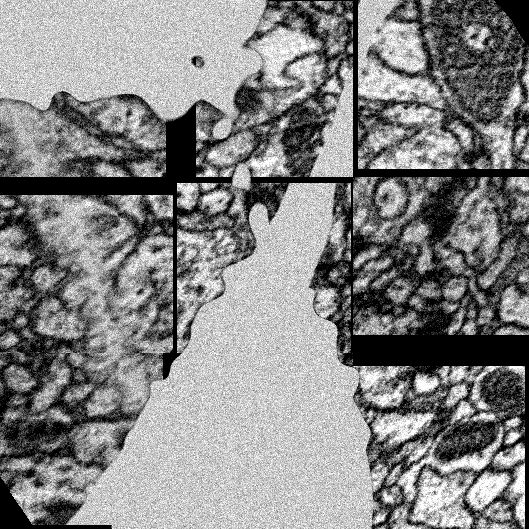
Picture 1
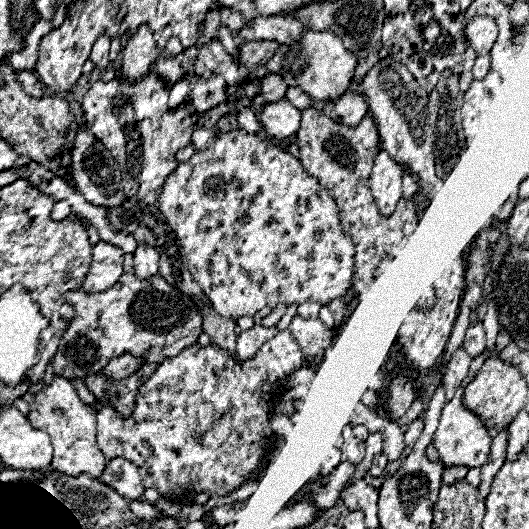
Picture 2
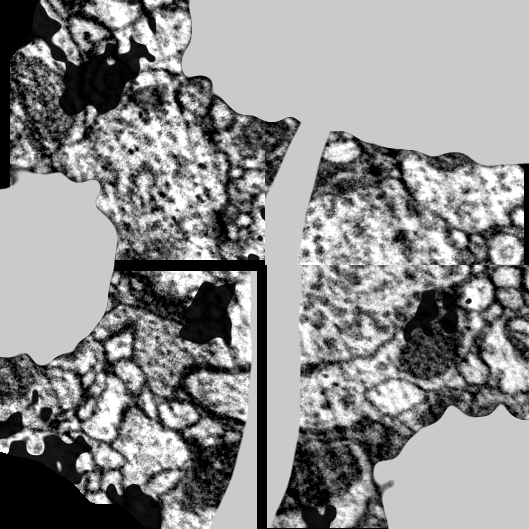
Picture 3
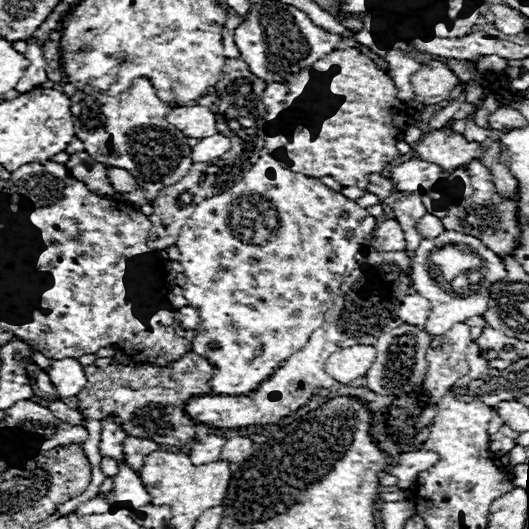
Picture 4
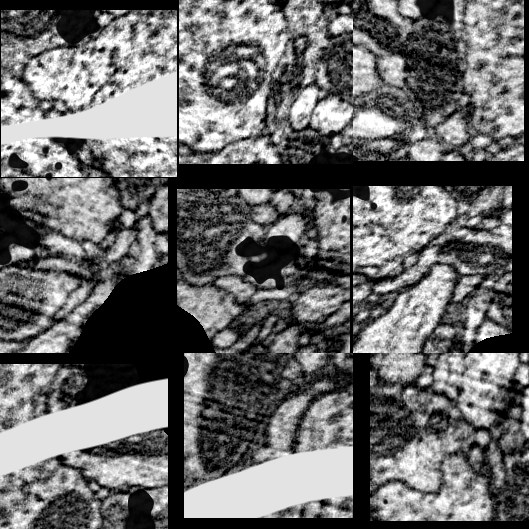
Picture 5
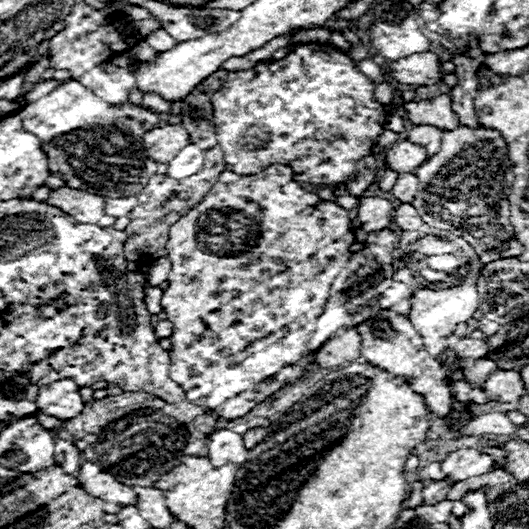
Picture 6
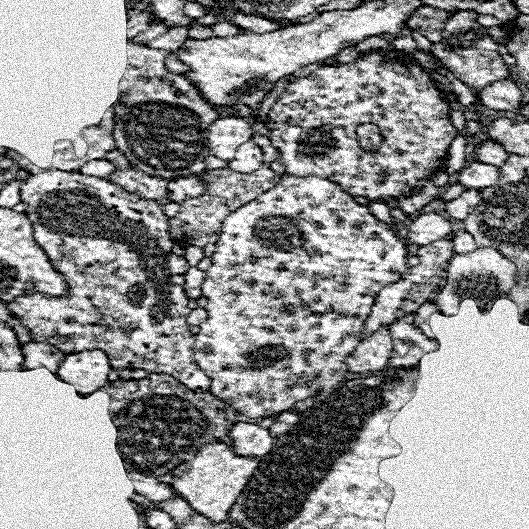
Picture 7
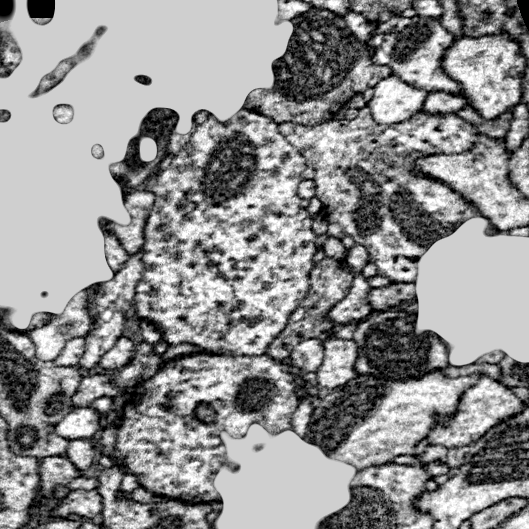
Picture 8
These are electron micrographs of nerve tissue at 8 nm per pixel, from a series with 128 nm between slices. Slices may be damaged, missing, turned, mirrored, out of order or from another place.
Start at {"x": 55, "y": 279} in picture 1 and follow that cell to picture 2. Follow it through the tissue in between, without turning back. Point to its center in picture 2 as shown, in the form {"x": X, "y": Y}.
{"x": 171, "y": 69}

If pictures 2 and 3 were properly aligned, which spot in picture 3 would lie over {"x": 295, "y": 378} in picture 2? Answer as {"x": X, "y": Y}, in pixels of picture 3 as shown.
{"x": 161, "y": 280}

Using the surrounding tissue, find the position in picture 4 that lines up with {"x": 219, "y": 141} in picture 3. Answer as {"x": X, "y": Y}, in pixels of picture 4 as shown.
{"x": 123, "y": 199}

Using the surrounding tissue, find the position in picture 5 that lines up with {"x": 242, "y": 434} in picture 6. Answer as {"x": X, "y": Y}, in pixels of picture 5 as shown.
{"x": 301, "y": 380}

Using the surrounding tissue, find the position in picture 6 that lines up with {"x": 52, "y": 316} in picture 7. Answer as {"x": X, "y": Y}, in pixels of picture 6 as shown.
{"x": 18, "y": 347}

